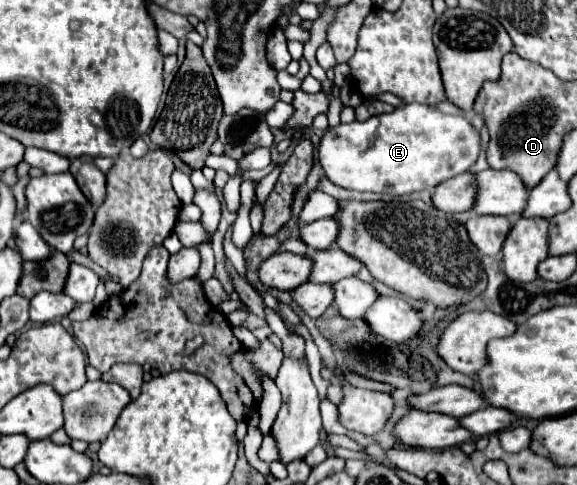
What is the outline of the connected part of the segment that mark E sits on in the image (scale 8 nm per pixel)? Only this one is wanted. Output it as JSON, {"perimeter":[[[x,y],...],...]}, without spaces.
{"perimeter":[[[406,103],[396,107],[392,113],[382,113],[366,119],[364,123],[354,121],[348,125],[330,127],[318,149],[318,159],[326,171],[326,177],[336,185],[354,191],[408,195],[414,191],[436,187],[438,183],[452,179],[460,173],[470,171],[480,155],[480,133],[472,127],[472,121],[462,115],[444,115],[434,107],[420,103]]]}

